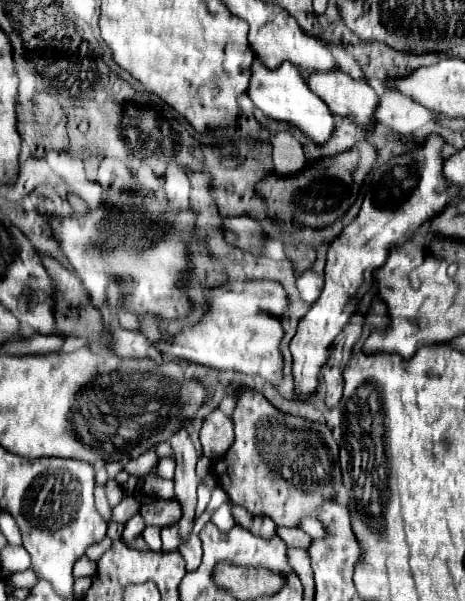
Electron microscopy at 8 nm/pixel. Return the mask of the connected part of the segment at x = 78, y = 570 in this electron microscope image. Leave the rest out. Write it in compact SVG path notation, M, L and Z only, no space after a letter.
M81 557L81 559L73 565L73 577L83 577L83 575L93 577L93 573L95 573L95 563L89 561L87 557Z

